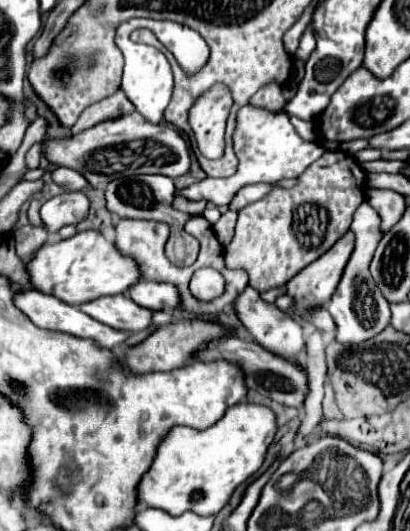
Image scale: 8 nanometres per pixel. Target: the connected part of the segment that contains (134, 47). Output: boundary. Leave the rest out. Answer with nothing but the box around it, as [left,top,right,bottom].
[115,38,173,124]

